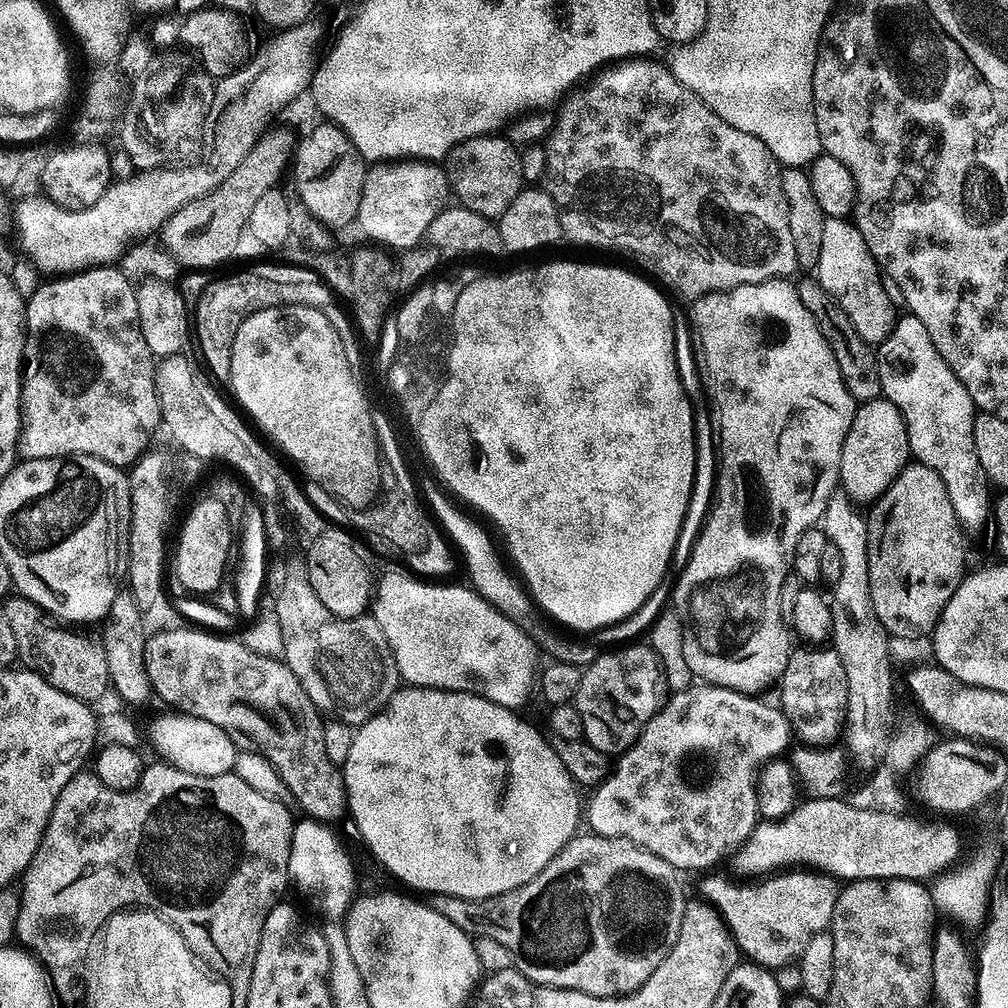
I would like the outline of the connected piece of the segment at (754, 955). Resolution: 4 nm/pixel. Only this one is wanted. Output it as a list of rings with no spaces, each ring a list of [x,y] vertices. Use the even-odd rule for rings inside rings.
[[[708,874],[704,881],[700,884],[700,892],[709,900],[710,903],[716,904],[716,908],[720,911],[719,919],[728,931],[731,933],[733,940],[736,943],[737,949],[741,953],[744,952],[749,961],[753,964],[759,964],[762,968],[767,968],[769,970],[779,970],[781,968],[787,968],[793,962],[799,961],[802,950],[806,950],[806,945],[809,944],[810,938],[814,938],[816,932],[825,931],[826,925],[830,920],[830,892],[828,896],[828,888],[820,880],[768,880],[772,878],[764,878],[761,884],[756,884],[753,888],[739,888],[732,880],[727,880],[724,876],[712,876],[716,874]]]

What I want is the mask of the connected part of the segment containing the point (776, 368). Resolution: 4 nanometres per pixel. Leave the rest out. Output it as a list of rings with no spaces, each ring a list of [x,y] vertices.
[[[777,278],[763,280],[757,284],[740,284],[731,291],[697,296],[691,304],[690,324],[698,337],[698,352],[702,357],[702,380],[706,385],[706,396],[710,401],[711,411],[714,413],[714,424],[718,429],[718,475],[714,485],[714,499],[710,505],[712,513],[709,514],[708,521],[705,522],[704,529],[701,530],[700,537],[688,556],[688,565],[681,570],[680,577],[676,580],[672,604],[684,627],[682,651],[693,677],[709,686],[756,694],[759,693],[759,688],[766,687],[771,680],[777,681],[783,677],[788,658],[792,654],[794,641],[788,637],[790,628],[779,606],[783,583],[792,572],[792,559],[798,546],[798,538],[802,538],[808,528],[817,527],[823,521],[826,502],[830,502],[830,494],[837,491],[840,482],[842,442],[846,442],[846,434],[850,430],[850,422],[854,422],[858,402],[850,394],[850,390],[846,390],[842,370],[838,370],[838,362],[834,358],[834,350],[826,342],[810,310],[802,306],[802,298],[798,298],[798,290],[791,279]]]

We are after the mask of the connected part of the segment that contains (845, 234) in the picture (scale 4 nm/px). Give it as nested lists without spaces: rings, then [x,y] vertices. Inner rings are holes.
[[[827,217],[822,230],[822,250],[818,250],[818,258],[814,275],[819,280],[821,286],[825,288],[834,298],[834,302],[850,318],[854,330],[870,345],[878,346],[890,334],[890,330],[895,326],[898,319],[898,311],[892,305],[892,300],[888,297],[888,292],[884,289],[886,285],[882,269],[876,263],[876,259],[870,254],[866,246],[866,238],[862,238],[859,228],[848,218]]]

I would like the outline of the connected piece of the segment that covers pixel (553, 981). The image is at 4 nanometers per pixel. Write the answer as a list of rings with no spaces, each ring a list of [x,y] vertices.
[[[587,835],[573,836],[572,841],[537,876],[530,878],[530,882],[526,882],[521,888],[515,888],[485,900],[467,900],[450,894],[435,894],[431,897],[431,906],[434,910],[438,910],[438,914],[442,914],[442,918],[450,918],[450,922],[454,922],[458,930],[469,933],[473,937],[485,936],[502,942],[502,946],[510,950],[516,971],[522,973],[526,979],[534,981],[535,984],[544,984],[548,988],[584,991],[587,996],[627,996],[630,992],[637,992],[646,982],[646,978],[650,978],[650,974],[654,974],[654,970],[662,966],[662,958],[670,954],[670,950],[679,940],[680,931],[686,921],[684,888],[680,885],[681,873],[674,866],[670,866],[670,862],[658,858],[658,854],[650,854],[650,850],[640,848],[626,838]]]

